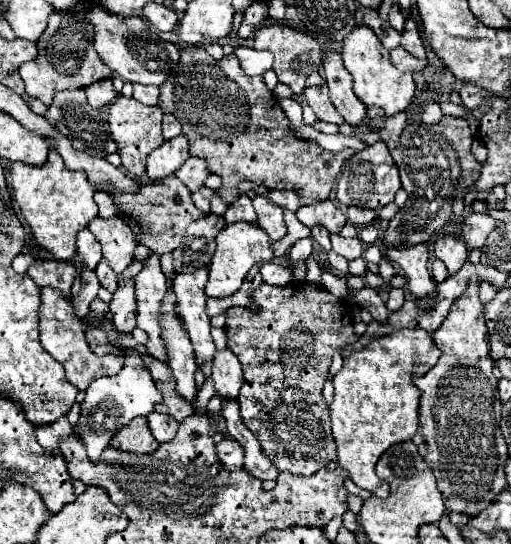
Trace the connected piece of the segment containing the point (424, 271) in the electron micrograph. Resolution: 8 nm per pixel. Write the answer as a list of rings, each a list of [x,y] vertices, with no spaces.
[[[424,242],[416,244],[416,246],[408,246],[408,248],[388,246],[386,256],[400,266],[402,274],[408,280],[408,290],[412,292],[412,296],[416,300],[432,298],[436,294],[436,282],[428,274],[430,252]]]

